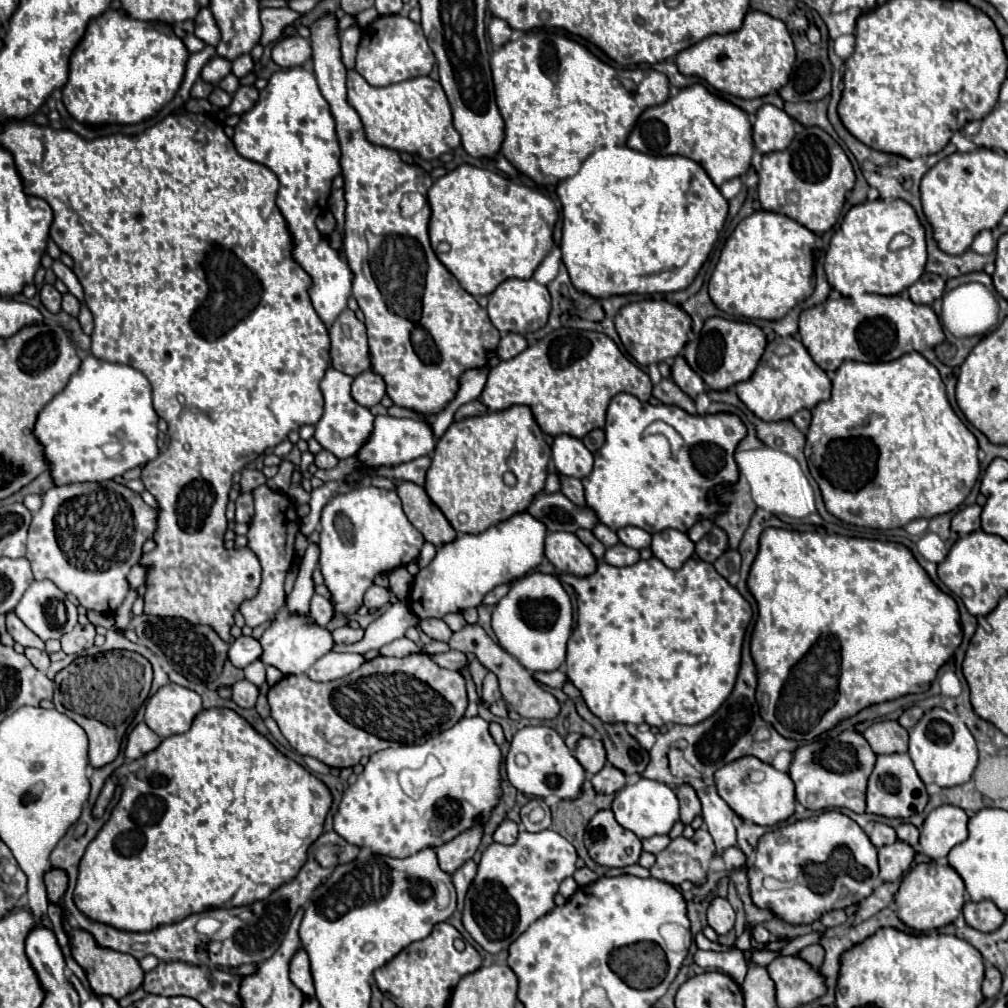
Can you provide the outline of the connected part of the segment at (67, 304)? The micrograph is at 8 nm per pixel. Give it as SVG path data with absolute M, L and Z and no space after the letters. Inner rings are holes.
M65 293L65 295L63 295L61 307L63 307L63 311L67 311L67 313L71 313L71 315L79 315L79 301L77 301L77 297L71 295L71 293Z

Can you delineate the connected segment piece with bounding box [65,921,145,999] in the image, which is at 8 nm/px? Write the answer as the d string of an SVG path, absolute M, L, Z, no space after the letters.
M65 921L65 931L71 937L73 957L83 967L87 981L91 985L91 991L95 995L109 995L113 999L121 999L141 987L145 973L141 971L139 961L135 957L125 953L111 953L111 949L99 949L99 945L95 945L95 939L89 933L83 933L81 929L71 929L67 921Z

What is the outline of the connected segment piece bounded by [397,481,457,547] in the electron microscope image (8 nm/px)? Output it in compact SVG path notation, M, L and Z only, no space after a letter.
M403 481L397 487L397 493L403 501L403 511L407 513L407 519L423 533L425 541L429 541L437 547L455 541L457 531L445 519L441 509L429 499L429 495L423 487Z

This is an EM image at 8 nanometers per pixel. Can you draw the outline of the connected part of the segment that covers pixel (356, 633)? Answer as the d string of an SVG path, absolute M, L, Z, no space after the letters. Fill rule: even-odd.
M341 627L341 629L335 629L333 631L333 641L335 643L345 643L345 645L351 645L351 643L357 643L363 639L363 629L355 629L355 627Z

